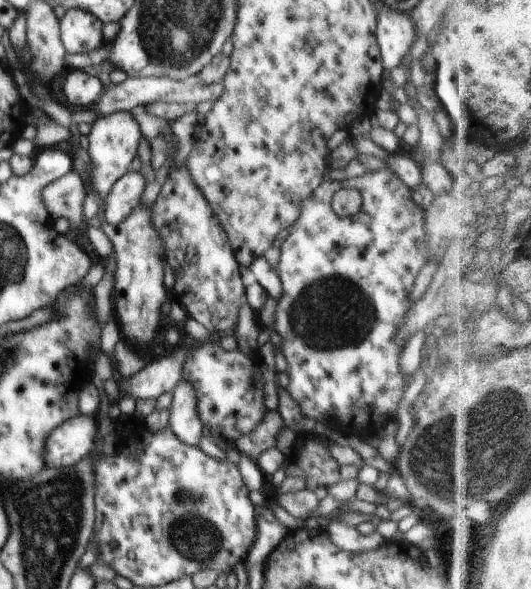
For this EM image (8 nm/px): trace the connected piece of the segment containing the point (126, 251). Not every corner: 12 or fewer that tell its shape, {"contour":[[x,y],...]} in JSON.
{"contour":[[152,208],[118,225],[114,307],[124,333],[150,343],[160,323],[165,249]]}

